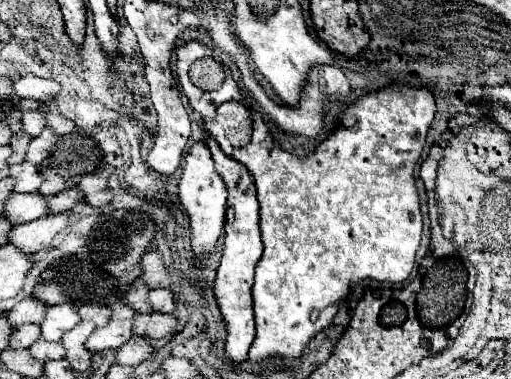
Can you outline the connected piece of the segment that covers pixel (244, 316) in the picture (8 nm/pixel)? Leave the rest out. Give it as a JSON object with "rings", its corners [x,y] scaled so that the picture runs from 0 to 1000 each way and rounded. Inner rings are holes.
{"rings":[[[405,359],[405,385],[417,406],[421,443],[429,464],[436,470],[448,522],[444,522],[444,586],[440,586],[440,649],[436,649],[436,675],[432,675],[432,702],[425,712],[425,739],[421,739],[421,781],[429,797],[429,813],[436,823],[436,839],[444,850],[444,934],[456,955],[476,955],[483,945],[487,913],[499,892],[499,850],[495,850],[495,786],[491,786],[491,755],[495,755],[495,712],[499,697],[511,681],[515,665],[515,639],[511,639],[511,612],[507,612],[507,533],[499,517],[499,480],[487,449],[464,427],[460,417],[448,417],[436,406],[432,385],[417,359]]]}

